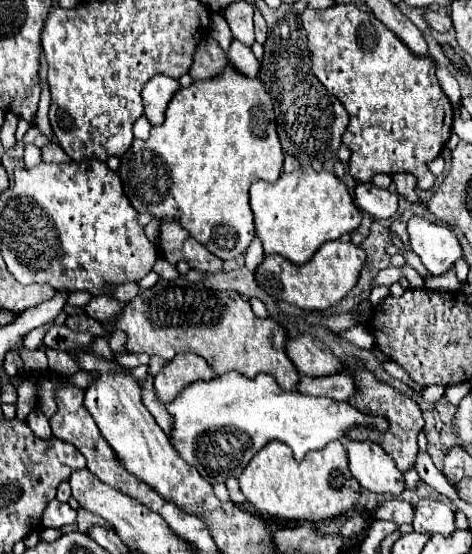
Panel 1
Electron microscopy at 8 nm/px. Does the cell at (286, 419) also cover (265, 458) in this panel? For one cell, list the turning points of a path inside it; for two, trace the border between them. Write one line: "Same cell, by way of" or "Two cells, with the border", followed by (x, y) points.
Two cells, with the border (242, 473), (248, 466), (248, 463), (251, 462), (252, 457), (262, 447), (267, 446), (269, 442), (286, 443), (292, 449), (294, 457), (297, 459)

